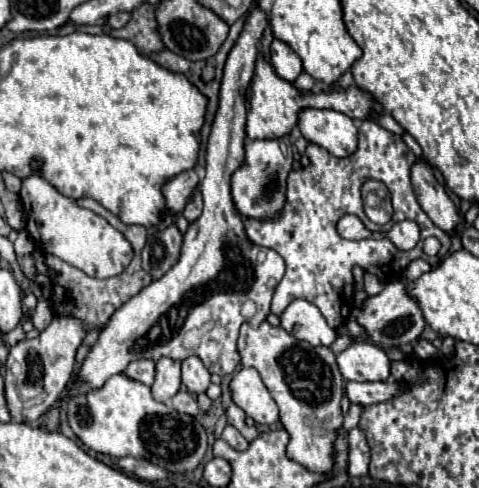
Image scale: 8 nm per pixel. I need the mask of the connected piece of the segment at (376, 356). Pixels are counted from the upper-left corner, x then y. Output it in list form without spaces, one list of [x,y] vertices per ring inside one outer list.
[[[356,341],[336,355],[340,373],[346,381],[386,381],[390,377],[390,359],[374,343]]]

